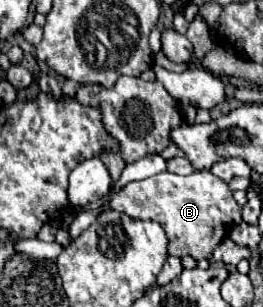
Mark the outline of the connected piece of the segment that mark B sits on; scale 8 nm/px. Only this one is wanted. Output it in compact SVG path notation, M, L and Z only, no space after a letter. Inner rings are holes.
M210 169L194 171L188 177L164 171L164 173L158 173L158 175L142 179L142 181L132 181L110 199L110 207L114 211L130 215L132 219L152 219L152 221L160 223L168 237L168 255L176 255L176 257L190 255L194 259L204 259L204 257L210 259L212 249L230 233L232 225L242 221L242 207L234 201L228 183L220 181L220 177L210 173Z

